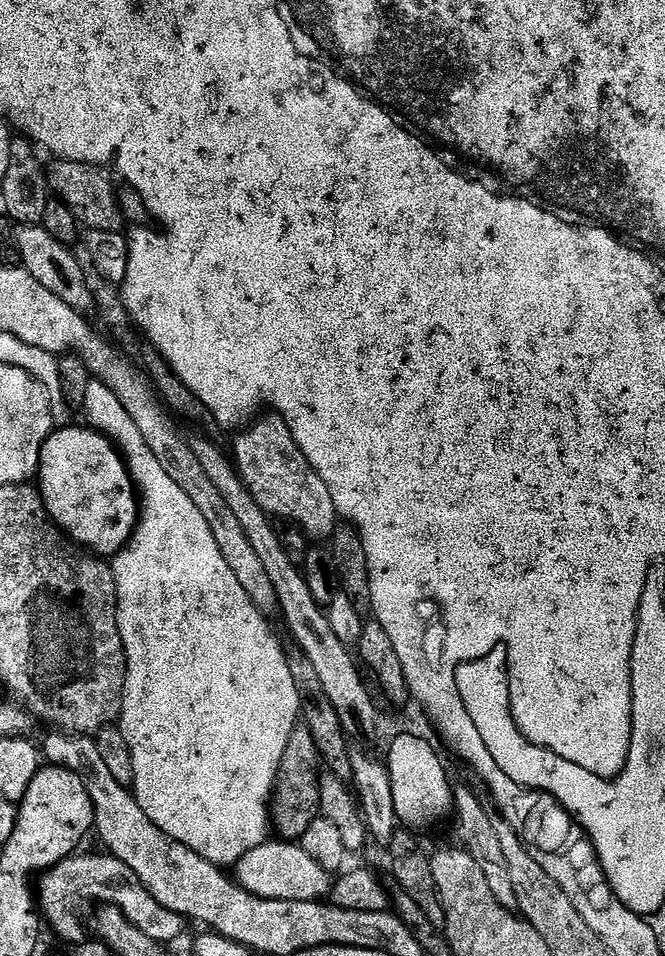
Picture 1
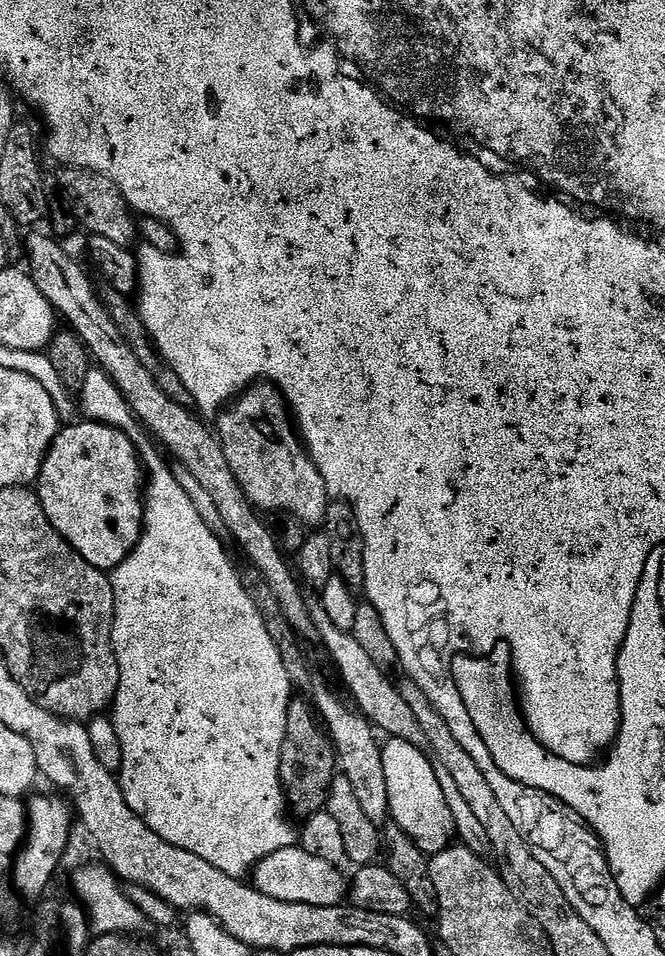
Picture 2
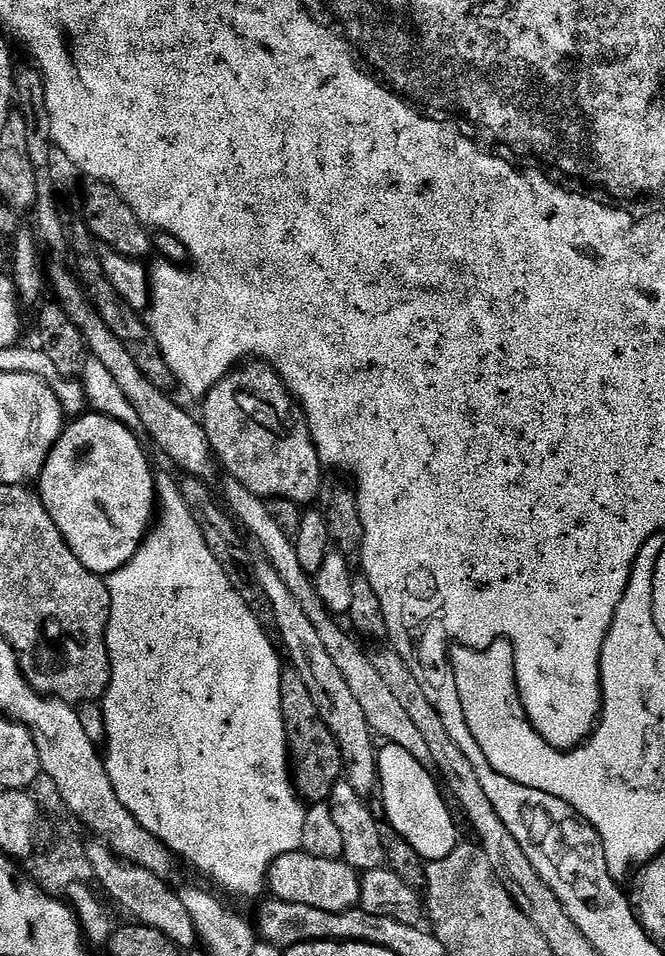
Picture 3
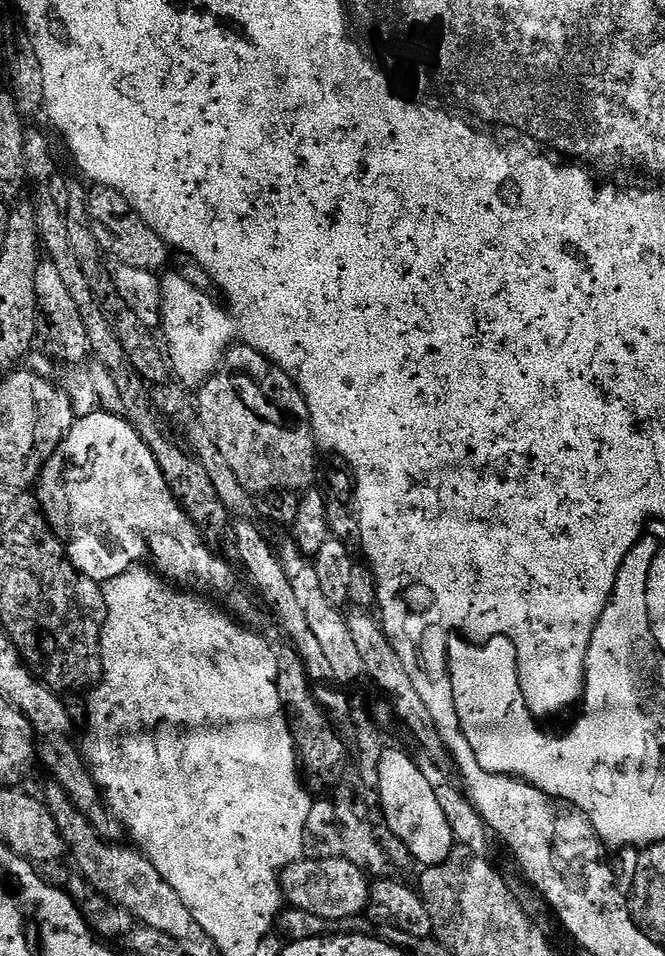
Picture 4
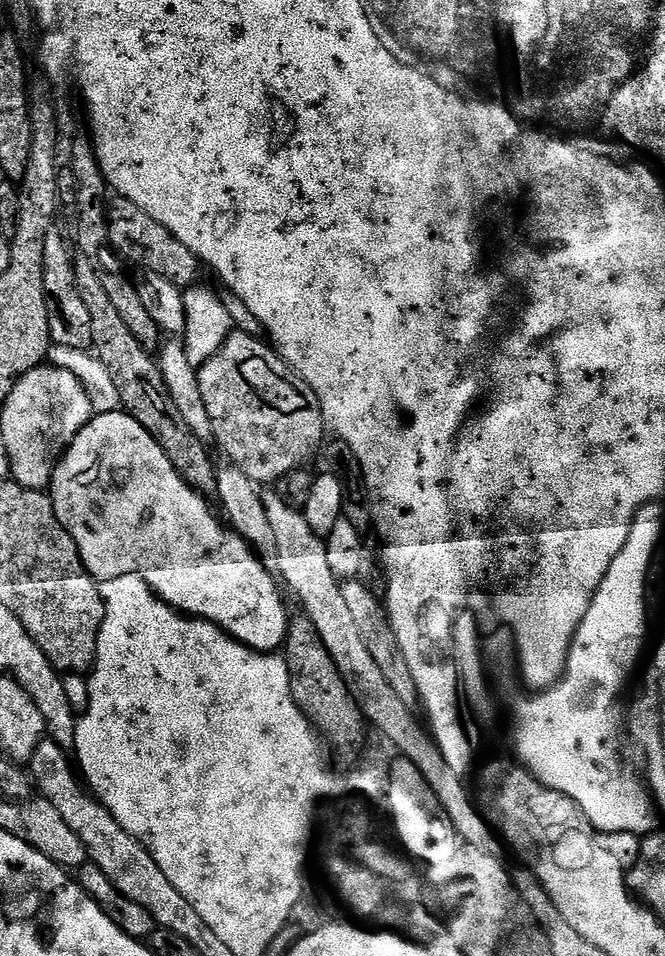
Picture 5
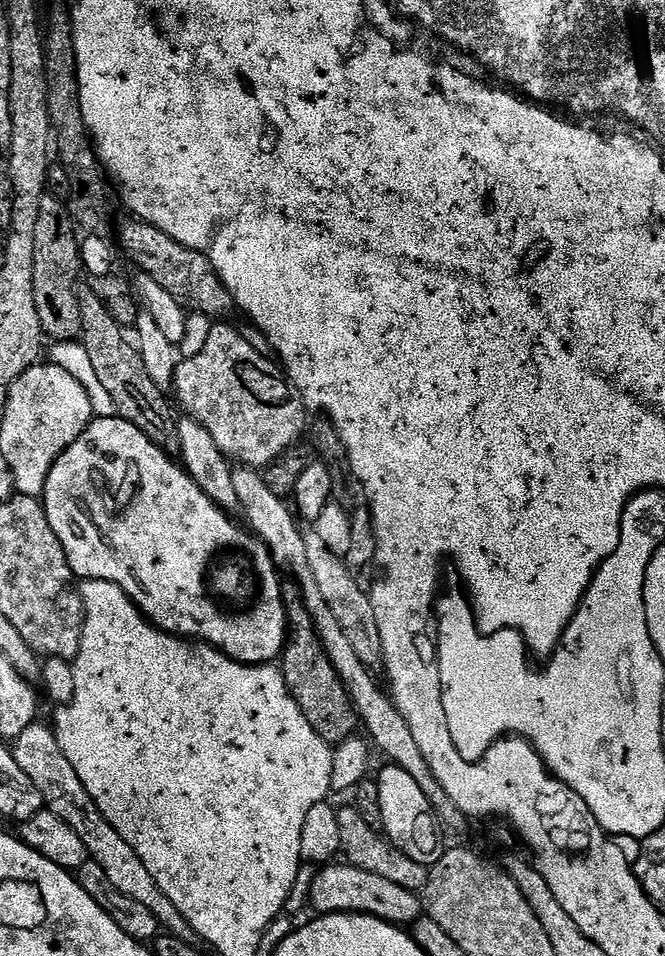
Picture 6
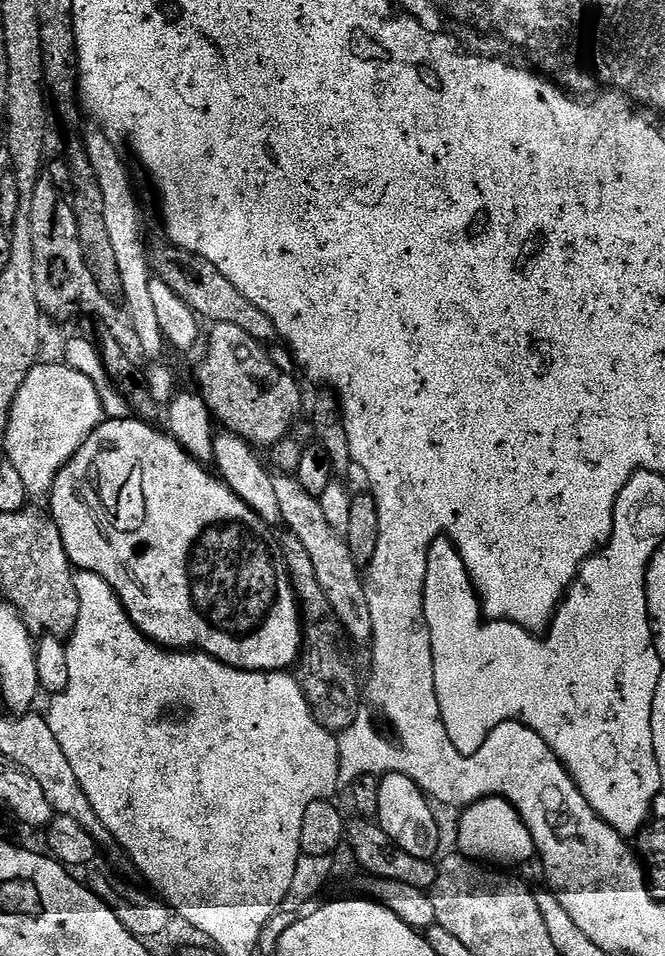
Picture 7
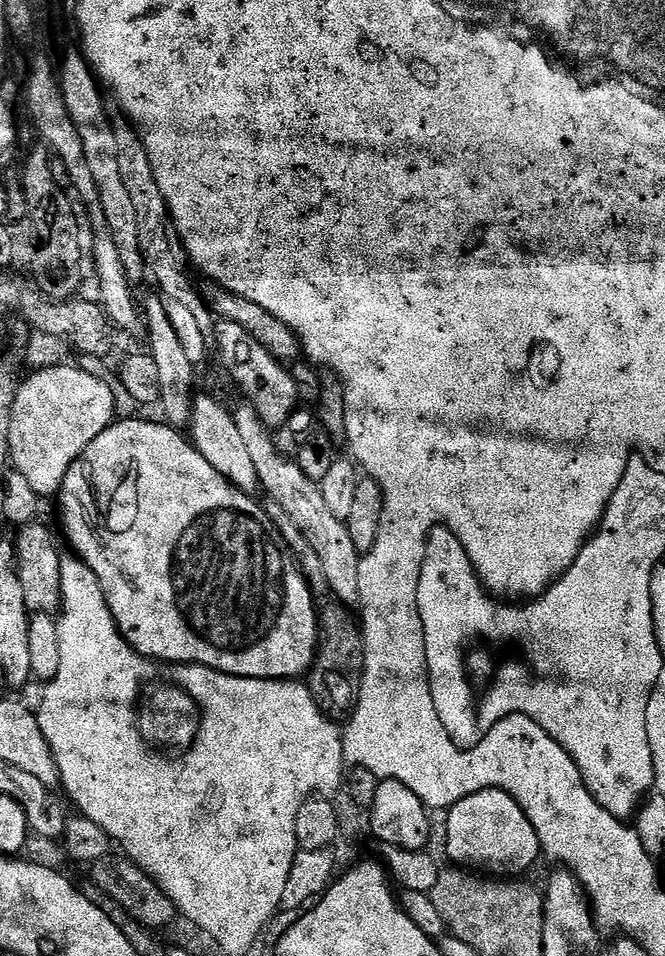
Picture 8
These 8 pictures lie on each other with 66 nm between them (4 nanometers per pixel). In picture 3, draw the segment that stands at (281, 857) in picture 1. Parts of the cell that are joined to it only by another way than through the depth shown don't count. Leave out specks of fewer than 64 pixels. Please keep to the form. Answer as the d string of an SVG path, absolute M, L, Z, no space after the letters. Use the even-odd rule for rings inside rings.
M309 852L282 854L270 866L267 891L282 902L299 902L301 906L315 906L317 910L345 912L360 903L361 873L344 863L343 859L314 858Z

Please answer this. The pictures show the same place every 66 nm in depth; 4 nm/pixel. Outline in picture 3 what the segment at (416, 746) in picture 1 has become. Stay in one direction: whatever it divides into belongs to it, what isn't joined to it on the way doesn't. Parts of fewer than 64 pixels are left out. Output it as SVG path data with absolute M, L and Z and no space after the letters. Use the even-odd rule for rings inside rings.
M385 743L379 749L376 761L380 774L378 796L384 799L384 812L388 815L387 823L391 828L402 838L406 838L406 842L410 842L410 846L414 846L414 850L421 854L443 854L455 850L458 843L456 820L452 817L452 812L448 809L449 801L430 768L418 762L409 751L392 743Z

